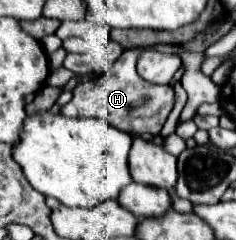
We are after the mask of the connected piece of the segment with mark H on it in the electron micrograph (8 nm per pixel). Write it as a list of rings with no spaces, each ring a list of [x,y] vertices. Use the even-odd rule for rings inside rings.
[[[124,50],[116,60],[110,74],[82,82],[74,88],[74,98],[62,108],[62,114],[70,117],[100,118],[110,122],[122,132],[138,132],[146,138],[158,136],[168,114],[174,108],[174,88],[172,86],[152,86],[136,72],[136,50]]]

